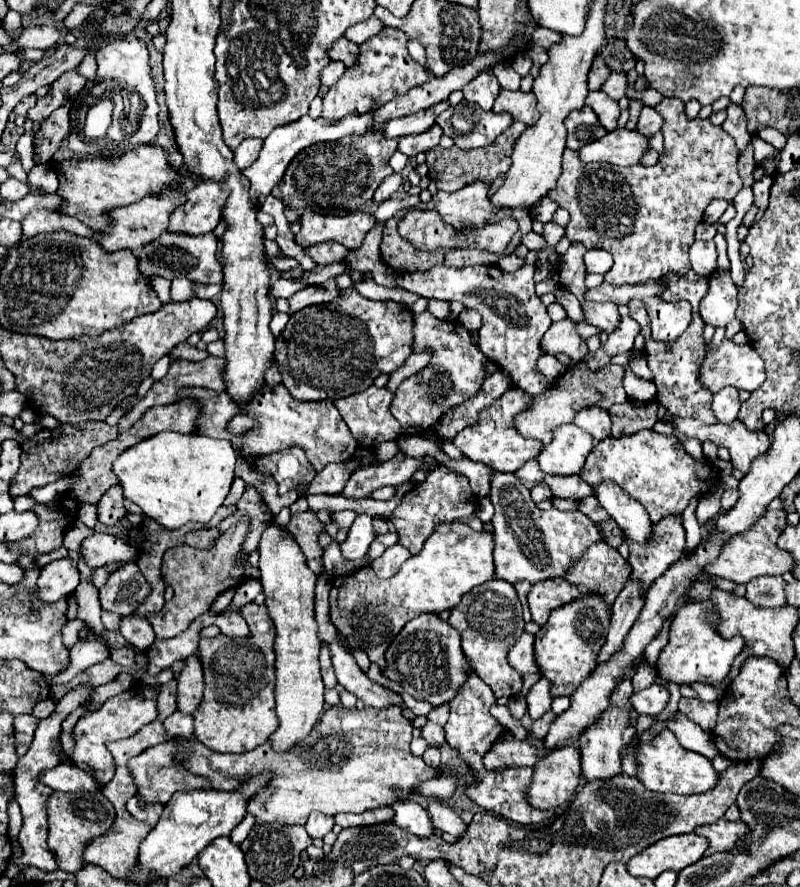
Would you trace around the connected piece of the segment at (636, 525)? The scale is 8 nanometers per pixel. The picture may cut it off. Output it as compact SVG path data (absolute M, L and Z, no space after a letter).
M603 480L599 486L593 488L593 496L607 510L607 514L617 522L617 526L625 532L625 536L635 538L637 542L647 542L651 538L651 520L647 512L635 498L625 494L619 484L613 480Z

